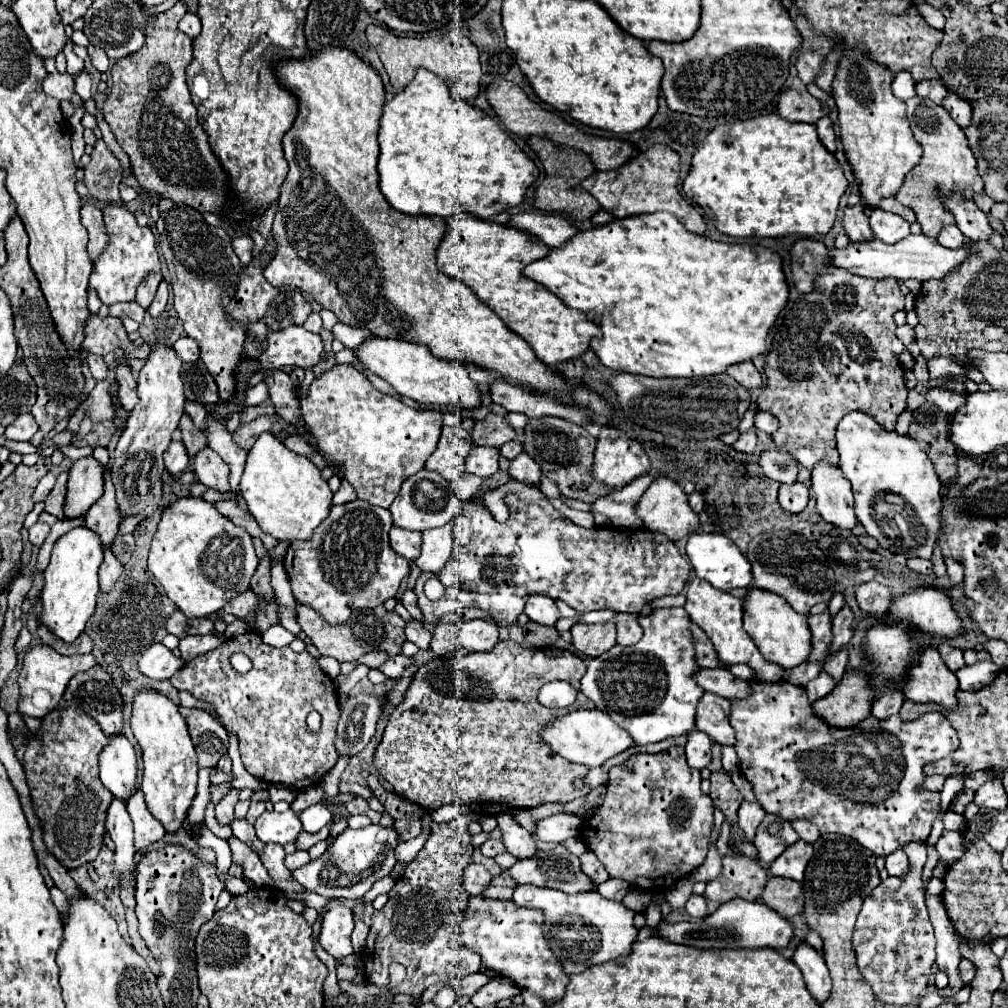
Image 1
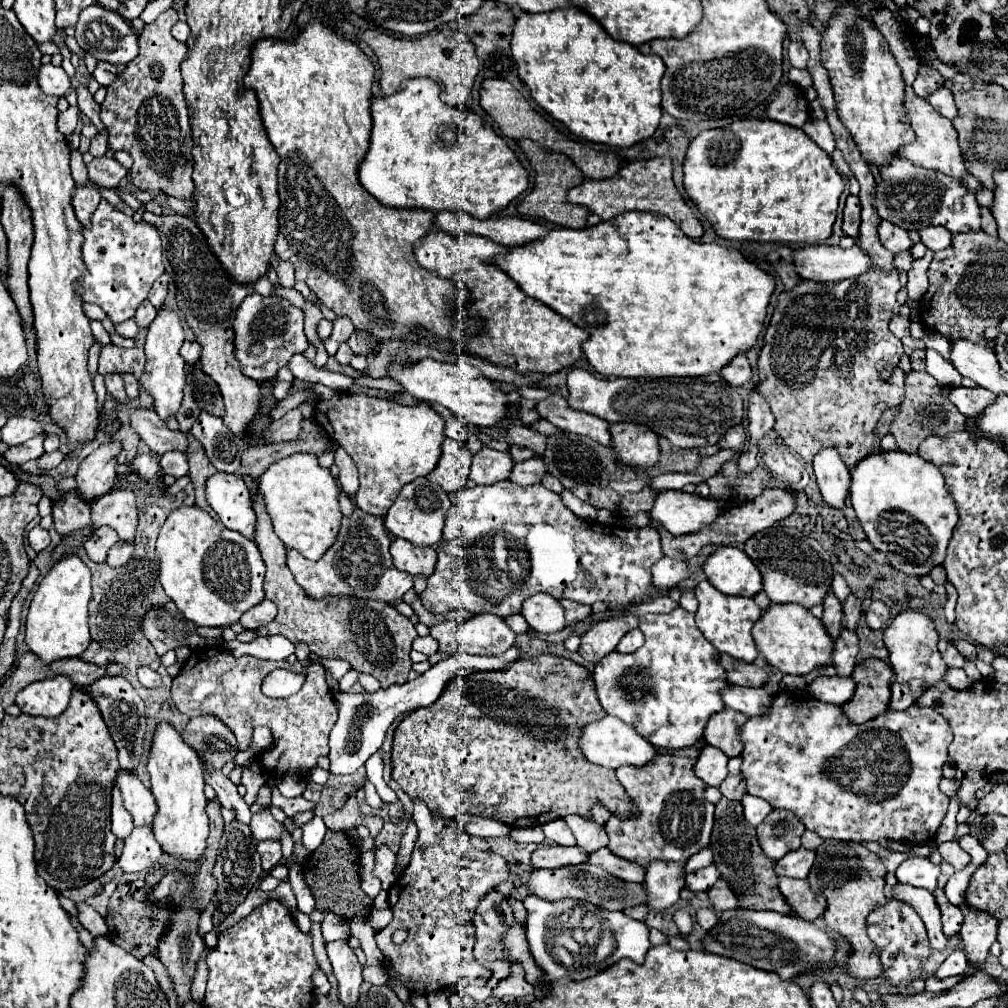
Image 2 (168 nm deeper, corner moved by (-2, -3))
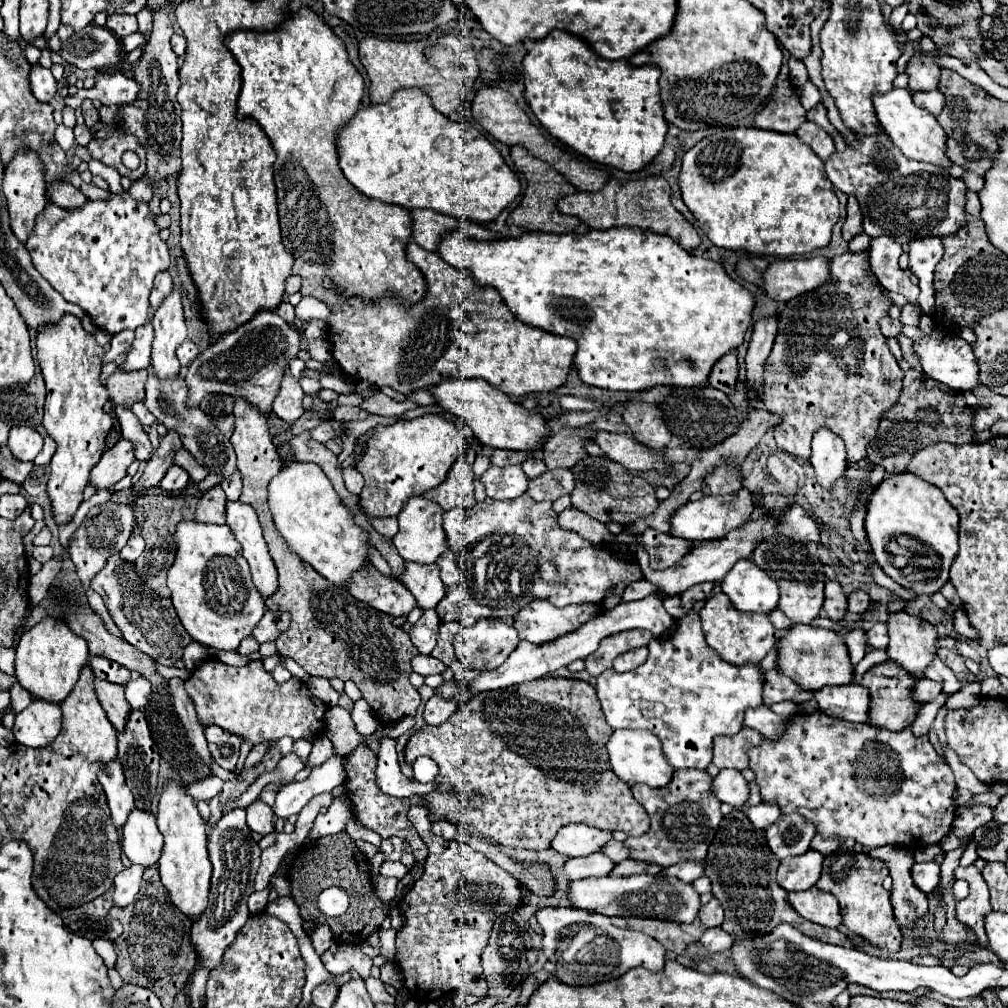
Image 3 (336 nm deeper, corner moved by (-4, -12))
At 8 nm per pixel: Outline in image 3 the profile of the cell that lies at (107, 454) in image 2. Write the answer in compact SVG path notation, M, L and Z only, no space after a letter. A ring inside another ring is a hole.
M119 439L115 447L105 451L101 461L91 469L89 485L93 485L95 489L109 489L127 475L127 467L133 461L133 445L127 439Z

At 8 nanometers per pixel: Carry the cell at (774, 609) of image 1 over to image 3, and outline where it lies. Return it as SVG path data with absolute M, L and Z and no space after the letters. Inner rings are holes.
M799 625L787 629L787 633L777 641L777 669L791 677L803 689L819 689L825 685L845 685L851 683L853 667L849 661L847 647L843 645L843 637L835 631L813 627L813 625Z

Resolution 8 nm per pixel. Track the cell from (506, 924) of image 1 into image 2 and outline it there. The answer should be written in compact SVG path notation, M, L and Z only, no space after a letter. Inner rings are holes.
M513 924L509 928L509 932L503 936L503 946L505 946L505 956L511 964L521 964L527 972L527 982L529 984L537 984L537 978L543 974L543 970L535 964L531 952L529 952L529 944L527 944L527 934L519 924Z

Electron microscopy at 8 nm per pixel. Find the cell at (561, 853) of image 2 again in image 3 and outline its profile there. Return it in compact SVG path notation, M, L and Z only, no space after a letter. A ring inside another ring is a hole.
M591 853L587 857L571 857L563 863L561 871L567 879L587 879L587 877L603 877L613 869L613 861L603 853Z

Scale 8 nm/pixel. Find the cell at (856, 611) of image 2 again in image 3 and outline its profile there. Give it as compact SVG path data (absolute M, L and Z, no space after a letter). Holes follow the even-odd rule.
M855 591L849 595L849 613L851 611L865 611L869 607L869 595L865 591Z

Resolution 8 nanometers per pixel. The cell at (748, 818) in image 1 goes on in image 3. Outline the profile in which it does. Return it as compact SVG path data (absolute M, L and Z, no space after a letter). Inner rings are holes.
M759 803L755 807L751 807L747 813L749 821L757 827L757 829L765 829L769 825L773 825L779 819L779 807L775 803Z

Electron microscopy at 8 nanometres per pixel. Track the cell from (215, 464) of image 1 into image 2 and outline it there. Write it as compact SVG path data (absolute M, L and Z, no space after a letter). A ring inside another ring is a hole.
M217 472L207 480L207 500L225 528L255 540L255 512L245 482L235 474Z

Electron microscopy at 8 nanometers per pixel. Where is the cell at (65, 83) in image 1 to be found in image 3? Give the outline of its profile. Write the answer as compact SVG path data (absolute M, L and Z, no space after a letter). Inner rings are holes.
M39 63L31 67L29 73L29 81L31 81L31 91L39 101L49 103L53 97L57 97L57 81L51 75L49 69L41 67Z

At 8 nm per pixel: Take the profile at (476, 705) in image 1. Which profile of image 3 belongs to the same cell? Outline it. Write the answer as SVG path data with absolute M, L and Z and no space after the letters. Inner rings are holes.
M541 677L541 679L535 679L535 681L529 681L529 683L521 683L521 685L513 685L513 687L507 687L507 689L497 689L497 691L483 691L483 693L477 693L473 695L469 701L465 701L463 705L457 707L457 711L449 717L449 721L445 721L443 725L439 727L433 727L433 725L425 725L421 731L415 731L409 741L407 741L407 747L405 747L405 763L413 763L417 757L421 755L427 755L431 757L437 765L439 765L439 775L435 779L437 785L451 785L457 795L451 795L447 791L431 791L427 795L421 795L425 807L429 809L429 819L435 823L435 821L457 821L457 823L465 823L471 825L471 831L481 835L483 839L491 839L499 845L505 845L505 847L521 847L521 849L547 849L553 841L553 837L567 825L571 823L583 823L583 825L589 825L589 827L597 827L597 829L603 829L603 831L613 831L613 829L619 829L619 831L625 831L627 835L643 835L649 831L649 815L645 813L645 809L631 797L631 787L623 781L619 781L613 773L611 773L611 767L607 765L607 751L605 751L605 743L607 743L607 737L613 733L613 729L607 725L607 719L601 711L601 705L599 705L599 699L597 699L597 693L595 693L595 687L589 685L587 681L581 681L581 679L565 679L565 677ZM469 791L479 791L483 797L485 797L485 805L481 809L467 809L463 803L459 803L459 799L463 799Z

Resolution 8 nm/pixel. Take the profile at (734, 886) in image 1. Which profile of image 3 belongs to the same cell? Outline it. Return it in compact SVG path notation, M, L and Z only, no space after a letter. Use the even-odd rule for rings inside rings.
M713 897L707 905L701 907L699 919L705 927L719 927L723 923L723 907L721 907L717 897Z

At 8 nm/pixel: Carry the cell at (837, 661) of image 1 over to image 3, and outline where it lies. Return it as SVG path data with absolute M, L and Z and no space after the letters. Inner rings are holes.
M853 629L845 637L845 645L849 649L849 657L851 657L853 667L865 657L865 641L867 641L867 637L865 637L863 629Z

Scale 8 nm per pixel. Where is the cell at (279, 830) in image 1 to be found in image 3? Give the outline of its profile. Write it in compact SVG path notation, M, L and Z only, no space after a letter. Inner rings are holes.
M255 799L247 807L247 825L257 831L259 835L269 835L273 833L273 809L265 805L263 801Z

